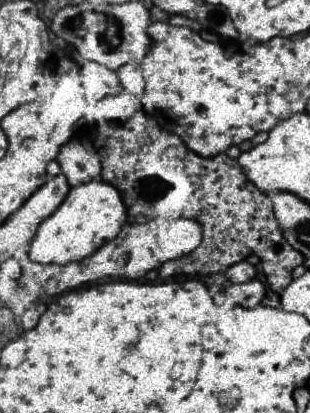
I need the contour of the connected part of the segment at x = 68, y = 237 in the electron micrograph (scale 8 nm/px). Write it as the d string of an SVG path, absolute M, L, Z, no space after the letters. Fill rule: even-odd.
M90 180L86 184L70 188L66 200L46 220L42 220L34 240L26 248L26 254L38 264L68 264L86 260L102 244L114 240L124 222L126 212L118 198L118 192L102 180Z

